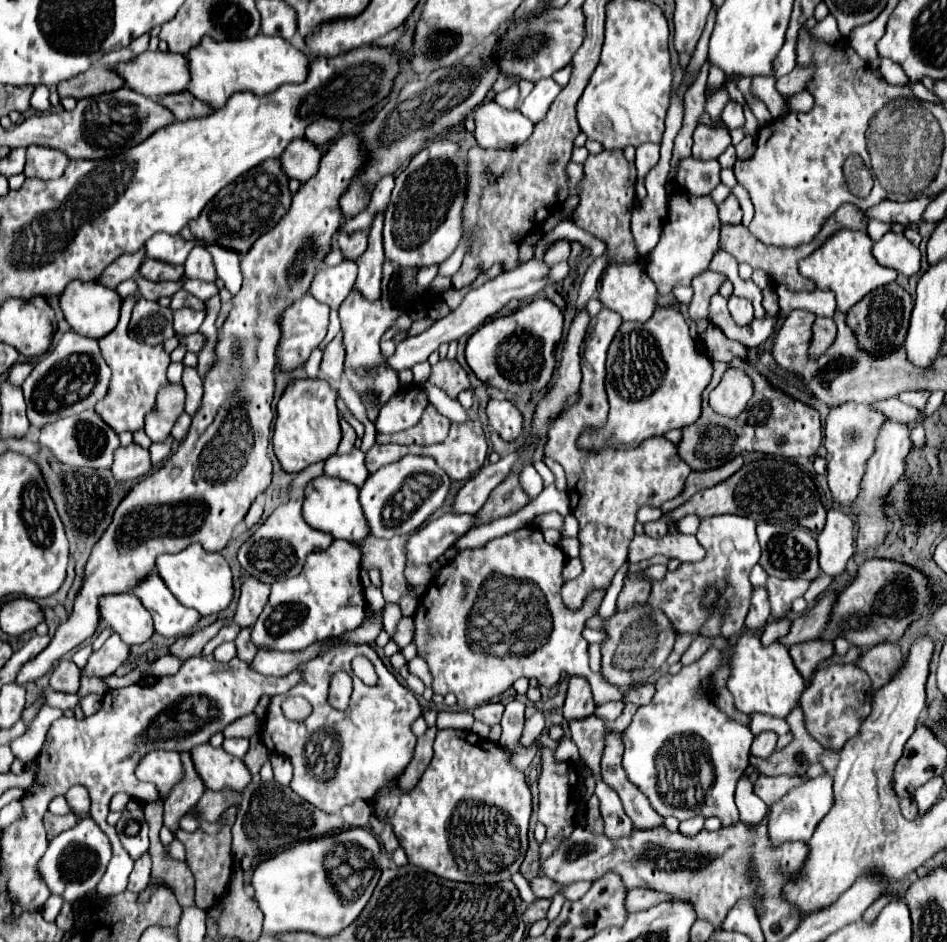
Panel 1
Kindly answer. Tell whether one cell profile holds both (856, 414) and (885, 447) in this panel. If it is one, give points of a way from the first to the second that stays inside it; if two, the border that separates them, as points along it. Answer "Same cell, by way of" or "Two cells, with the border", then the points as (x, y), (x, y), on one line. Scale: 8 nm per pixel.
Two cells, with the border (852, 505), (860, 491), (860, 484), (865, 474), (867, 461), (875, 452), (875, 441), (878, 439), (879, 429), (882, 429), (882, 426), (889, 419)

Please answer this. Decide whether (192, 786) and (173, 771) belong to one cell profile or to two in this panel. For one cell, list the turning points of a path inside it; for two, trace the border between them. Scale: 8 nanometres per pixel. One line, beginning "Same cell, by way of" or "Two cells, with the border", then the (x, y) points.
Two cells, with the border (163, 799), (166, 799), (170, 792), (180, 782), (184, 781), (185, 768), (179, 751)

